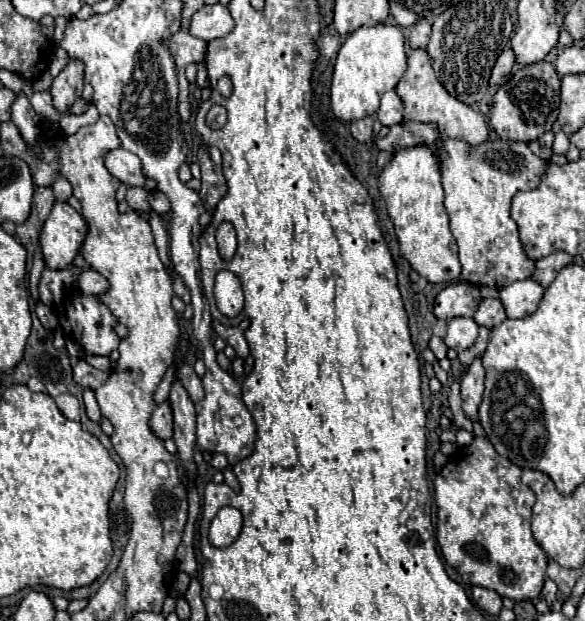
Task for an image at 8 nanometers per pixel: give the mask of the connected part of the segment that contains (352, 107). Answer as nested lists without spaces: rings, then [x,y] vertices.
[[[396,25],[360,27],[340,47],[332,73],[332,111],[340,121],[356,121],[366,115],[376,115],[382,93],[394,89],[406,71],[404,37]]]

